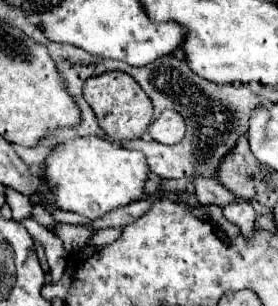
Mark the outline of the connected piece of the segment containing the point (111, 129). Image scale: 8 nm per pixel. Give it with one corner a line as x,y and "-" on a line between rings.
106,72
100,76
88,78
84,84
84,98
92,106
98,124
108,132
108,140
114,144
122,144
124,140
134,140
140,138
150,120
152,120
152,102
146,96
146,92
140,88
140,84
126,72

